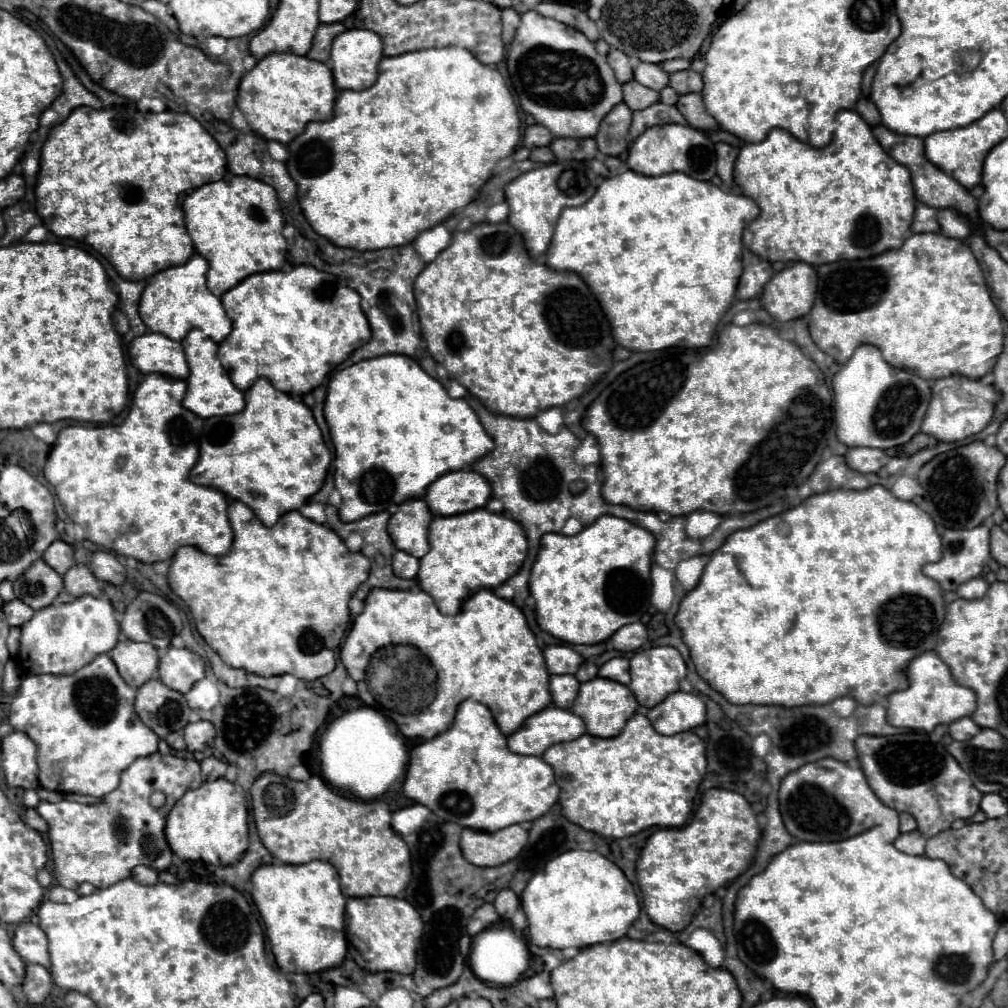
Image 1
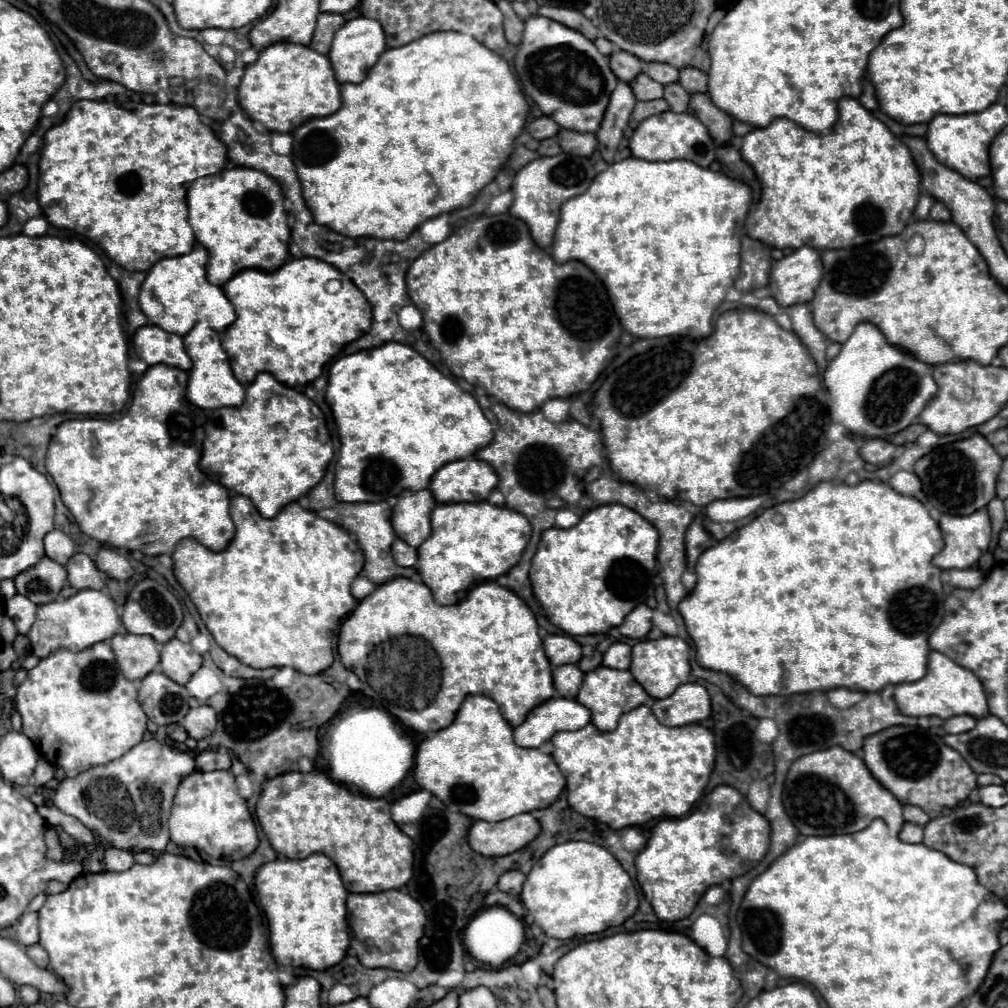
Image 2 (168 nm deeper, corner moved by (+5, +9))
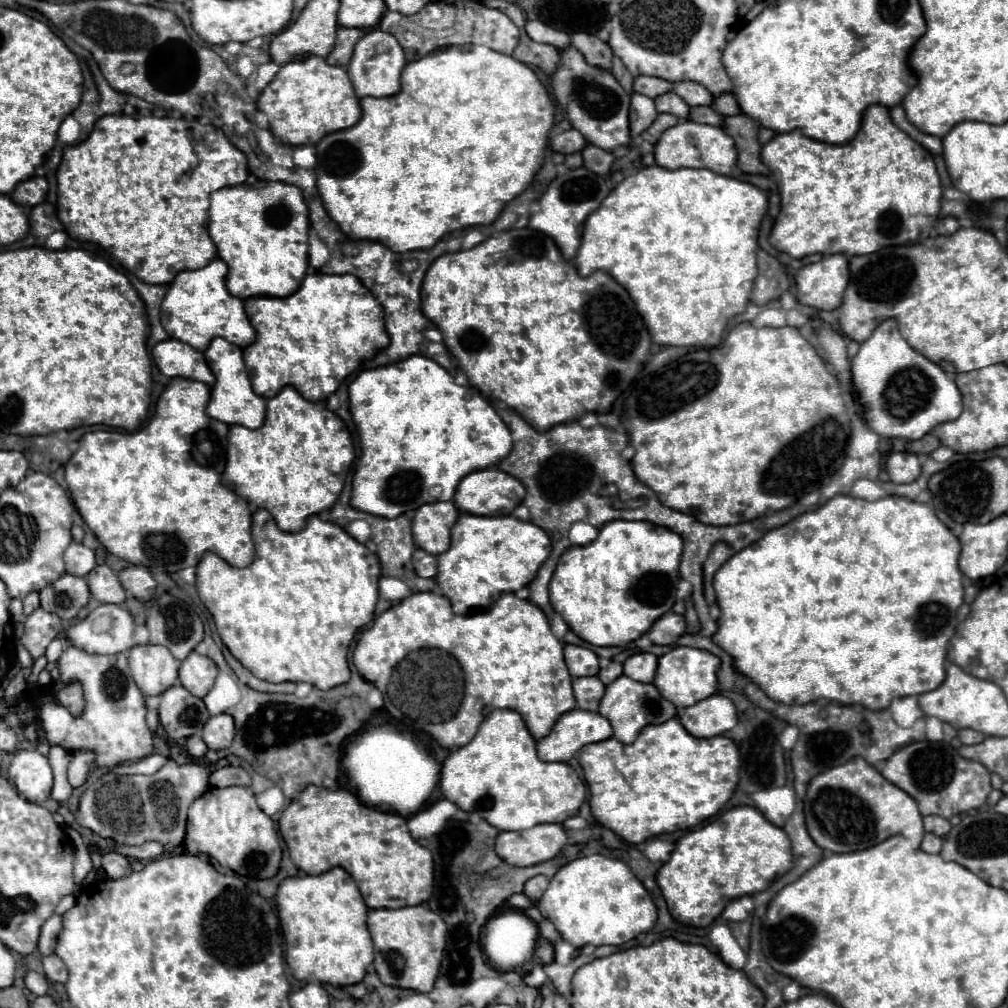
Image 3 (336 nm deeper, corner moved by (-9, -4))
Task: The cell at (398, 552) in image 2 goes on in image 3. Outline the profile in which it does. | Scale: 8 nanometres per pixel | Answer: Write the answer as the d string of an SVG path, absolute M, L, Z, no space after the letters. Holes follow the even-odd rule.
M415 549L413 553L413 567L419 577L435 577L437 573L437 559L423 549Z

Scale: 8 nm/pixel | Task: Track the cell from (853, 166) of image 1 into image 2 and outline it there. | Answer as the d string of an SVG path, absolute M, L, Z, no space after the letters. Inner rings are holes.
M845 96L845 98L839 100L839 120L835 124L835 130L831 130L829 134L815 134L815 132L803 130L801 126L793 124L787 118L777 118L769 126L755 128L755 130L751 130L749 134L743 136L741 156L755 170L755 174L761 180L761 186L763 186L763 200L761 200L761 204L755 206L755 210L747 216L747 222L745 222L747 234L751 238L761 240L761 242L765 242L773 248L779 248L779 250L783 250L783 248L801 248L801 246L811 246L811 248L817 248L817 250L851 248L851 246L861 246L861 244L867 244L867 242L875 242L875 240L885 238L885 236L901 234L901 230L907 226L909 218L913 216L913 210L915 210L917 200L921 196L921 174L919 174L919 170L913 162L913 156L911 156L909 148L881 120L877 120L867 108L863 108L857 98L851 98L851 96Z

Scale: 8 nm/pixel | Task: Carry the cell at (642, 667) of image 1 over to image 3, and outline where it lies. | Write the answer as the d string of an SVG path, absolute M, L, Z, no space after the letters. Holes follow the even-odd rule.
M675 647L659 657L653 685L667 701L671 701L677 709L681 709L687 705L695 705L695 701L701 701L703 697L709 697L711 693L717 691L717 677L715 677L717 667L719 657L715 657L709 651L693 647Z

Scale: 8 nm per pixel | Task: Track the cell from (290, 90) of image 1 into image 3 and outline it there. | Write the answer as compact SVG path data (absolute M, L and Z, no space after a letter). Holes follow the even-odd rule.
M305 57L281 65L275 79L261 91L257 109L269 117L271 133L293 147L315 145L327 133L347 129L361 117L359 99L347 71L329 65L323 57Z

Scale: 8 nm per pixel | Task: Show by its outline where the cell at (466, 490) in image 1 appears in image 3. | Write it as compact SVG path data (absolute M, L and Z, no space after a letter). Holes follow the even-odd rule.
M483 469L469 473L457 487L453 503L461 513L471 515L511 515L515 505L525 497L521 481L499 471Z

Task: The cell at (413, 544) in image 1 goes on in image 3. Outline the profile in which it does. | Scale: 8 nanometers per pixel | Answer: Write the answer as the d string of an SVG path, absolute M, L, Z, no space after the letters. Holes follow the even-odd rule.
M437 501L423 505L413 517L413 539L415 545L431 555L441 555L449 549L449 531L457 521L459 511L453 501Z

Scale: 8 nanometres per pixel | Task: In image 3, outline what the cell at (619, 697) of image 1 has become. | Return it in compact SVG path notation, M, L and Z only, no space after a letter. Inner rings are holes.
M621 675L611 685L607 685L605 695L599 703L599 713L611 723L613 737L617 741L631 743L631 741L635 741L639 729L643 729L645 725L651 725L651 723L663 723L663 721L673 719L677 715L677 709L675 709L675 705L671 705L671 701L667 701L659 695L655 685L639 683L639 681L633 681L625 675Z

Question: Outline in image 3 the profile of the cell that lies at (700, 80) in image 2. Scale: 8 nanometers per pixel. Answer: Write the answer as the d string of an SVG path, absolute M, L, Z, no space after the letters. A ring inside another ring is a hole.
M721 93L717 97L713 97L713 103L711 103L711 109L721 113L721 115L737 115L741 113L735 97L731 93Z

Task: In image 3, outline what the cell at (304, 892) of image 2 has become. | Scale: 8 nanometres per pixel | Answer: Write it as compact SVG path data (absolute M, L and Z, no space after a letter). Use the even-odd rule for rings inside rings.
M335 867L321 875L287 877L281 881L275 901L287 945L285 961L295 979L319 981L331 985L353 985L365 977L367 967L373 963L373 941L367 931L367 905L363 903L363 897L355 881L345 869Z

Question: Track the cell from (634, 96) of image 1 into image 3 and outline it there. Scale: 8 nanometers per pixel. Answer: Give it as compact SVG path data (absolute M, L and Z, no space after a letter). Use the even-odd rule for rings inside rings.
M663 93L659 97L655 97L655 107L659 113L671 113L679 119L687 119L689 115L689 105L675 93Z

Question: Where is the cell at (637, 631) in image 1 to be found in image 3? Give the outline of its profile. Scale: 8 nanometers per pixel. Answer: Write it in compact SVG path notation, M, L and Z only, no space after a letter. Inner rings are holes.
M665 613L659 621L655 621L655 625L649 629L647 637L655 645L673 645L683 633L685 633L685 619L683 619L683 615Z

